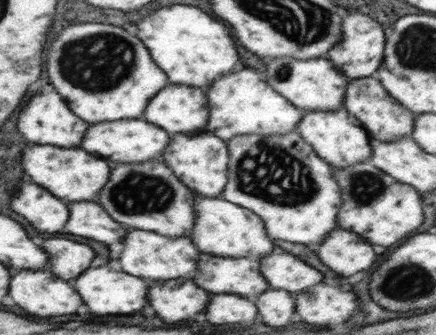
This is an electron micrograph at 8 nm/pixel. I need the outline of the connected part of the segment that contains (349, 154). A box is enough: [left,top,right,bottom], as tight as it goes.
[296,107,372,169]

